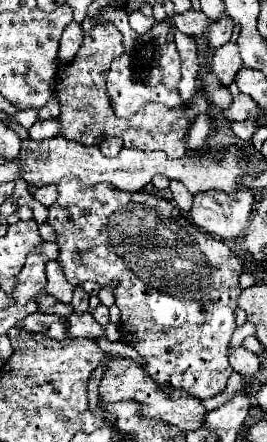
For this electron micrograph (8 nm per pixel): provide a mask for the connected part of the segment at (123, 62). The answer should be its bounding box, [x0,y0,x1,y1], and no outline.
[107,52,183,118]

